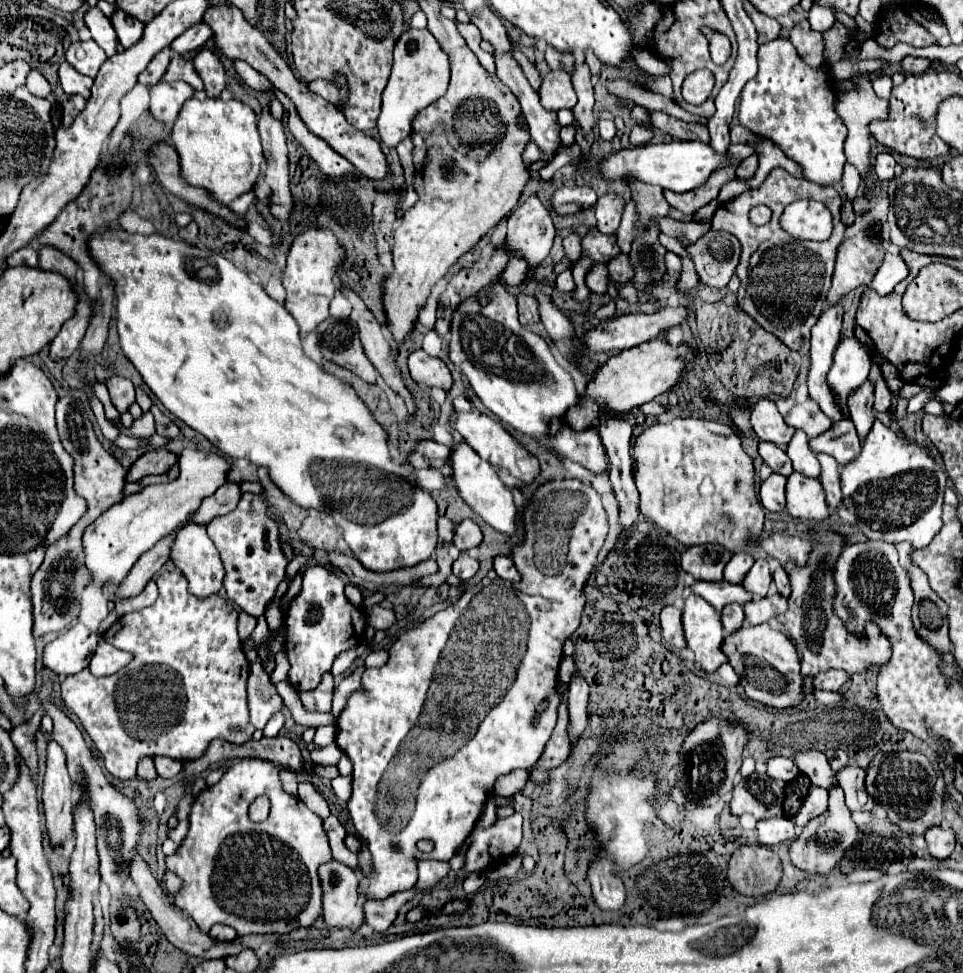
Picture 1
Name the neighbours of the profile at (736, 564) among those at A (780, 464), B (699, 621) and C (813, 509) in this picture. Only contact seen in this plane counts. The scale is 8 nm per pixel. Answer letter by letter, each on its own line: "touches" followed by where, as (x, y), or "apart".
A: apart
B: apart
C: apart

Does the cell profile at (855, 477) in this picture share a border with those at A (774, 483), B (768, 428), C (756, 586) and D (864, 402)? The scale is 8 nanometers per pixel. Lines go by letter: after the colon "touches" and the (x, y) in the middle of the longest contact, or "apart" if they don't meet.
A: apart
B: apart
C: apart
D: touches (868, 432)

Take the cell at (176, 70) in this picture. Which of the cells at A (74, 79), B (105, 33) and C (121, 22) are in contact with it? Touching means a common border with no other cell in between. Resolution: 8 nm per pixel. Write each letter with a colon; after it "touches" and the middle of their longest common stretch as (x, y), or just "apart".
A: apart
B: apart
C: apart

